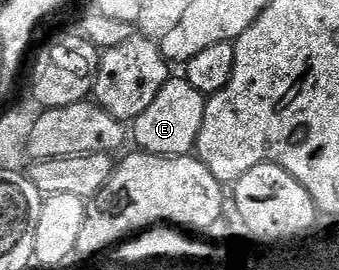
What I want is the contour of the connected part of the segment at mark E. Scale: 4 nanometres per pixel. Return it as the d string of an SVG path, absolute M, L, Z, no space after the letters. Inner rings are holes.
M173 76L167 84L163 84L163 88L159 92L159 96L155 96L155 100L147 108L147 112L143 112L143 116L139 116L131 124L131 138L138 142L140 149L147 154L162 154L168 158L179 158L189 156L194 153L197 137L203 128L203 116L205 115L206 95L200 94L198 90L187 81L184 76Z

